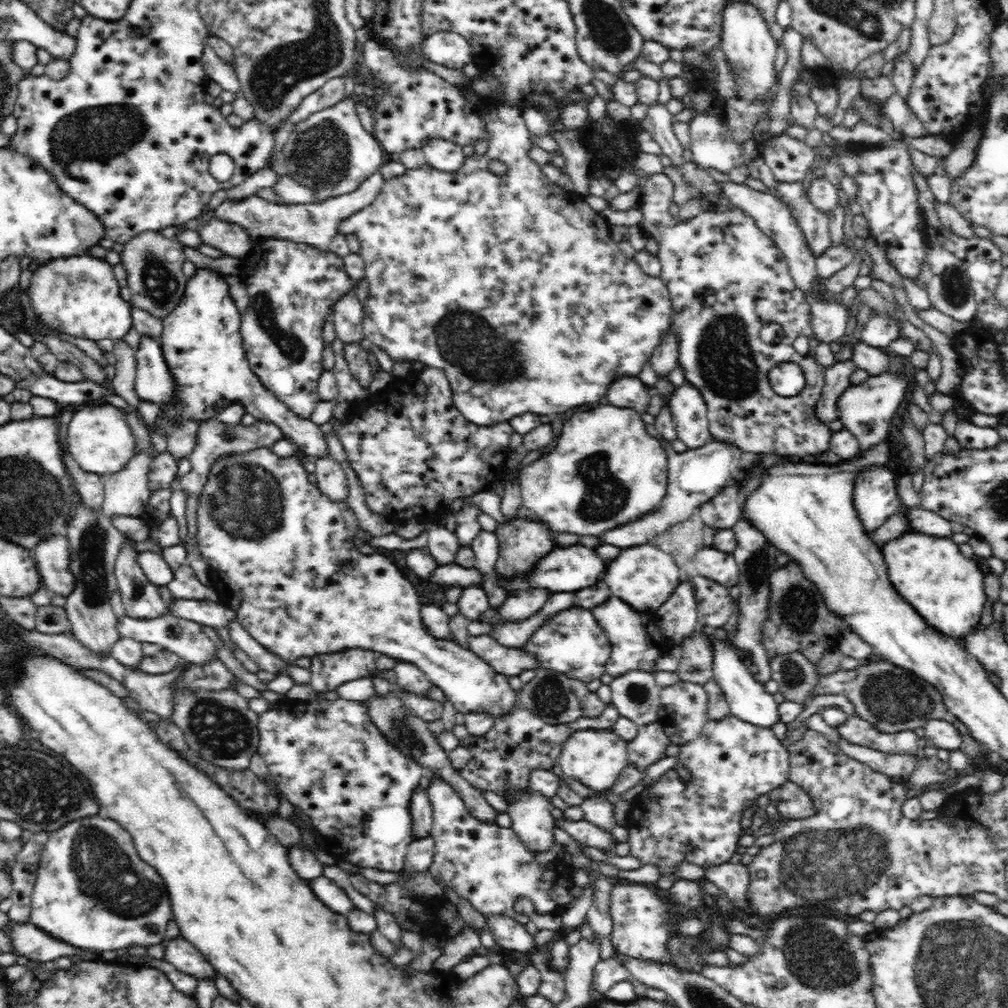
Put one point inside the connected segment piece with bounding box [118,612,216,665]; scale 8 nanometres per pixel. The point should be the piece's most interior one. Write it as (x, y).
(186, 638)

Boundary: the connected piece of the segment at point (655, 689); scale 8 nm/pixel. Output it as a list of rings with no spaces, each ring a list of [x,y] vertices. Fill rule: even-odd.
[[[626,670],[614,676],[609,686],[611,703],[622,717],[632,719],[638,726],[658,720],[661,686],[656,684],[651,671]]]

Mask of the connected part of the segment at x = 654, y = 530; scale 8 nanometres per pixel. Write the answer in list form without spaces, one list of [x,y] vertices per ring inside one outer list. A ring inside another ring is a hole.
[[[660,434],[656,436],[656,439],[660,441],[662,449],[666,451],[668,461],[667,485],[664,496],[659,505],[649,513],[636,518],[635,521],[605,530],[600,536],[596,536],[603,544],[624,548],[650,542],[652,538],[668,530],[676,522],[684,522],[705,502],[712,500],[748,465],[749,456],[738,445],[720,441],[720,438],[712,438],[712,441],[704,443],[704,446],[687,449],[682,453],[676,452],[668,440],[662,440]]]

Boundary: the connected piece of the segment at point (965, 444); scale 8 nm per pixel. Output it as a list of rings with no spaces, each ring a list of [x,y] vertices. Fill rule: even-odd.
[[[958,420],[954,437],[962,449],[986,450],[1001,443],[997,427],[978,426],[971,421]]]

